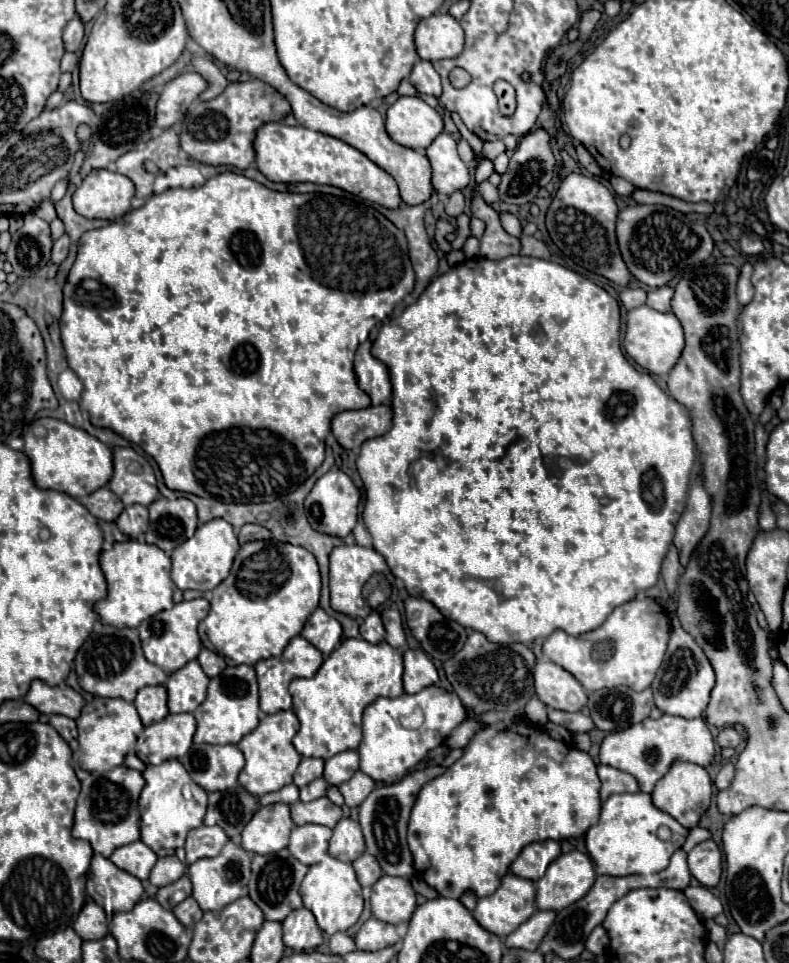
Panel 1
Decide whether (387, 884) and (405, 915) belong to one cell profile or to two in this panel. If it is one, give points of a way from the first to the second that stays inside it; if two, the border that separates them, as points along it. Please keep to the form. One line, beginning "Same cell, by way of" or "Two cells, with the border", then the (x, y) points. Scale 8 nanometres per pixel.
Same cell, by way of (404, 893), (407, 908)

